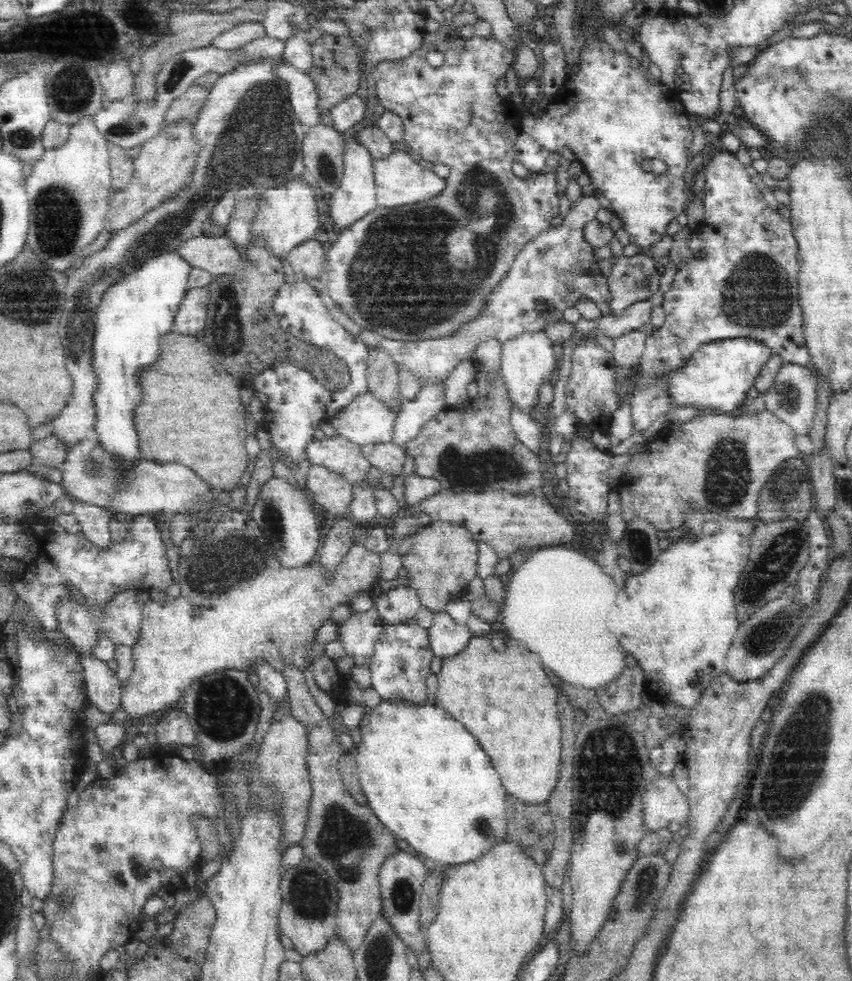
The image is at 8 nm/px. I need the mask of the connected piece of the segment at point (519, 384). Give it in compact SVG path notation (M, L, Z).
M542 328L527 329L522 333L513 334L501 342L501 366L510 399L518 403L524 411L528 411L537 402L537 392L540 384L553 381L556 362L553 341Z

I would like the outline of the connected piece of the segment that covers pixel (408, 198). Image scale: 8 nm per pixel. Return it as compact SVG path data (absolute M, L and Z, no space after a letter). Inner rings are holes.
M392 148L388 154L378 158L371 157L370 169L372 169L376 204L385 209L426 200L444 188L444 179L441 176L416 162L416 159L402 148L400 150Z

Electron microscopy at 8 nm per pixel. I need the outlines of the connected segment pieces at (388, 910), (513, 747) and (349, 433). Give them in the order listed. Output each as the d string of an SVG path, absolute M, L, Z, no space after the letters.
M399 851L390 855L380 870L379 884L382 897L383 912L391 920L391 923L400 932L403 940L418 954L425 946L422 941L422 933L418 929L420 903L423 895L423 885L428 869L418 857L408 852Z
M500 627L491 630L484 634L474 634L470 636L470 640L466 642L466 646L460 650L460 652L453 653L452 656L447 656L442 658L442 666L440 672L436 674L437 676L437 690L435 692L435 700L440 707L450 710L452 716L460 722L464 722L468 726L468 730L478 738L478 742L482 744L482 748L486 750L486 754L492 758L492 764L494 768L498 770L506 790L510 794L518 797L524 802L529 802L536 804L538 802L544 802L550 796L550 793L554 790L556 781L560 774L560 720L558 720L558 696L556 696L556 687L546 676L546 670L540 662L540 656L530 652L527 646L524 646L519 640L516 640L510 633L502 630Z
M397 389L397 394L388 401L384 401L380 395L376 395L374 391L366 390L362 392L356 399L353 399L342 411L329 419L335 430L349 438L356 444L374 444L390 442L394 423L400 412L402 412L402 404L405 401L404 396Z

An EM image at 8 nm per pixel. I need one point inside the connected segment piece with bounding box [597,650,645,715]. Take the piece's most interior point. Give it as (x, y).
(624, 692)

